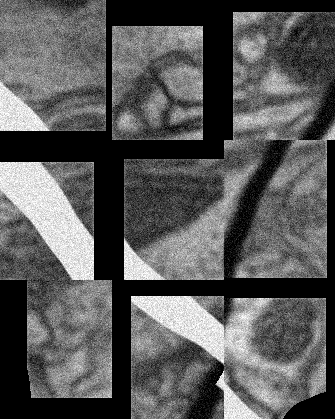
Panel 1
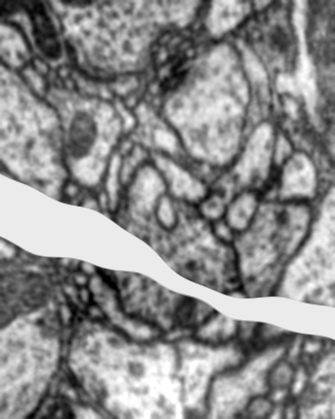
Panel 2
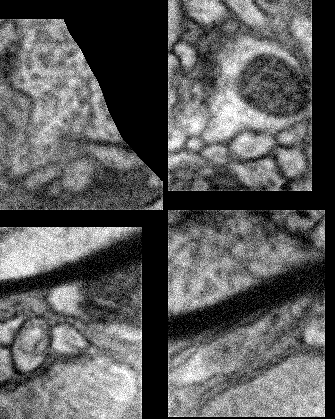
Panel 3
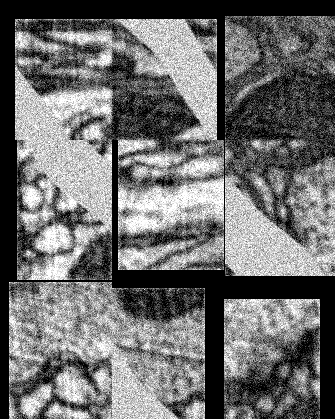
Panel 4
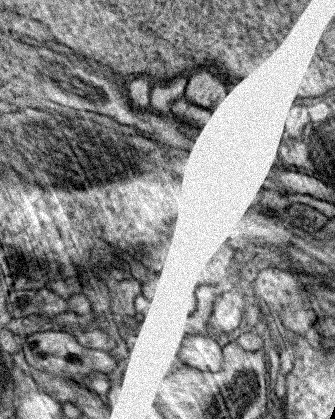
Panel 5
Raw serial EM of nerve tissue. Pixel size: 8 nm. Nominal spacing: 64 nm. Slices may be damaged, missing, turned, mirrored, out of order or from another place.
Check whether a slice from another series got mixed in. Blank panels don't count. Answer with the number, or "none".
2

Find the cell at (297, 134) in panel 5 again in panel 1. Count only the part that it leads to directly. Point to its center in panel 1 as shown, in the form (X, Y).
(249, 50)

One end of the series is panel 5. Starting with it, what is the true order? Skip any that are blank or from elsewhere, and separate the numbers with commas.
5, 4, 1, 3

